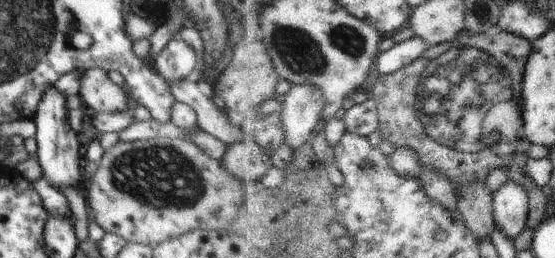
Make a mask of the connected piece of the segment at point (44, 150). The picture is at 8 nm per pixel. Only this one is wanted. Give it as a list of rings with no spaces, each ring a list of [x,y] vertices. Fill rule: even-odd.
[[[55,86],[48,87],[42,95],[33,120],[36,125],[37,157],[42,169],[43,178],[55,189],[70,185],[77,188],[81,180],[79,171],[79,142],[74,129],[68,120],[69,110],[65,104],[66,95]]]

